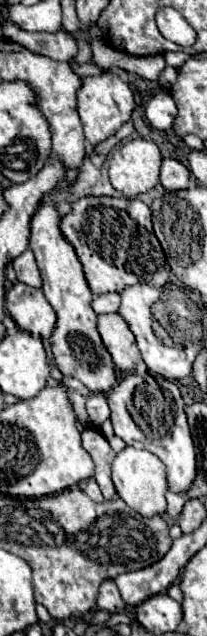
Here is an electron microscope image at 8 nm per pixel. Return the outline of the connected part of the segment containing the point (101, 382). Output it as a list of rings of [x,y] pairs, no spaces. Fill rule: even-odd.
[[[51,193],[39,205],[39,211],[35,213],[35,217],[31,221],[31,239],[29,239],[31,249],[37,257],[41,277],[43,277],[43,293],[57,313],[57,327],[49,339],[51,349],[53,349],[53,359],[55,359],[57,369],[65,377],[79,373],[79,379],[81,381],[85,379],[85,383],[91,385],[93,393],[99,393],[99,391],[107,393],[109,387],[115,387],[115,383],[117,383],[117,369],[97,333],[97,315],[91,307],[91,291],[83,277],[81,263],[79,263],[73,247],[63,239],[63,235],[57,227],[59,213],[55,209],[55,197],[57,197],[57,193]]]

